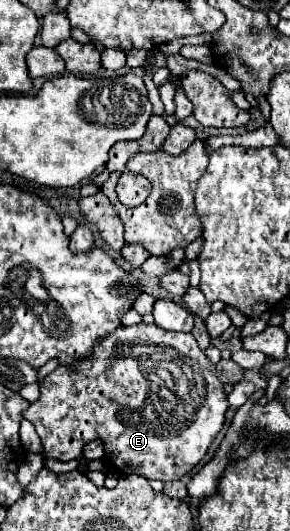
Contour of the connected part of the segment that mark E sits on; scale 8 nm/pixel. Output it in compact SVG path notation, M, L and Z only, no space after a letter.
M139 323L135 327L119 327L117 331L113 331L111 335L107 335L103 341L99 341L93 349L93 359L83 359L77 363L77 371L67 369L67 367L57 367L53 373L49 373L45 377L45 381L41 383L41 397L39 401L31 403L29 409L23 413L23 417L27 421L31 421L43 441L45 447L45 457L53 457L59 461L71 461L71 459L81 459L81 451L89 441L103 441L105 447L105 455L111 461L111 465L115 469L119 469L121 475L143 475L145 479L159 479L159 481L175 481L181 479L185 473L189 473L207 453L207 447L211 445L211 441L215 439L215 435L221 431L223 425L223 417L227 411L229 403L227 403L227 395L223 393L223 383L217 379L215 375L215 365L205 357L205 353L199 349L195 337L191 333L171 333L165 331L157 325L145 325Z

